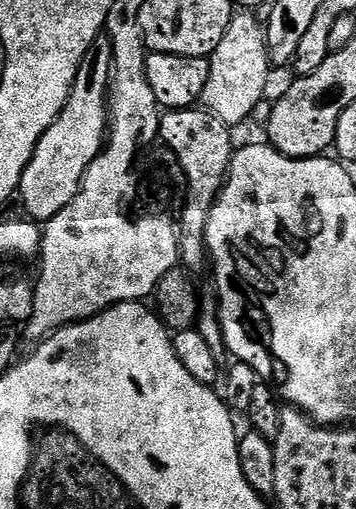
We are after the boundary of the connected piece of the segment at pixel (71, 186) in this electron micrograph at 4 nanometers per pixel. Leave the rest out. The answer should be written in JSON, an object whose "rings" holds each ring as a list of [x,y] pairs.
{"rings":[[[99,38],[88,50],[88,54],[76,74],[76,82],[68,94],[68,102],[64,106],[64,110],[60,110],[56,122],[52,122],[52,126],[48,126],[48,130],[40,138],[40,142],[22,175],[18,192],[20,193],[20,200],[22,196],[23,202],[26,203],[25,215],[29,219],[35,222],[51,220],[56,214],[60,214],[60,210],[64,210],[64,206],[68,206],[68,202],[72,202],[76,198],[78,192],[82,191],[84,174],[88,170],[88,166],[92,166],[94,159],[101,154],[108,135],[111,67],[112,46],[110,41],[106,38]]]}

